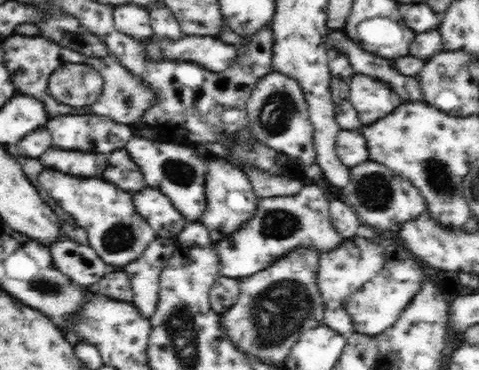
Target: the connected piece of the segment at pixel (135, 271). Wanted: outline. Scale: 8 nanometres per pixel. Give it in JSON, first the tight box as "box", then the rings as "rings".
{"box":[120,236,177,319],"rings":[[[156,236],[139,258],[120,268],[130,278],[134,296],[132,303],[149,319],[157,310],[161,270],[165,268],[165,262],[173,256],[177,248],[175,244],[177,240]]]}

